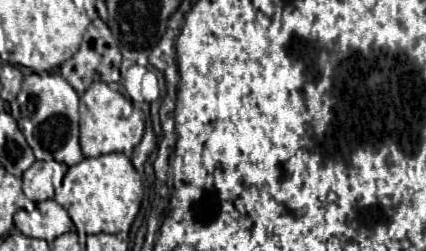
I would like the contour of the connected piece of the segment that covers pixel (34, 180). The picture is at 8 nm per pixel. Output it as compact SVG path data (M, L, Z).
M55 160L35 161L23 173L23 193L35 203L53 199L56 189L53 183L61 185L67 169L67 165Z

